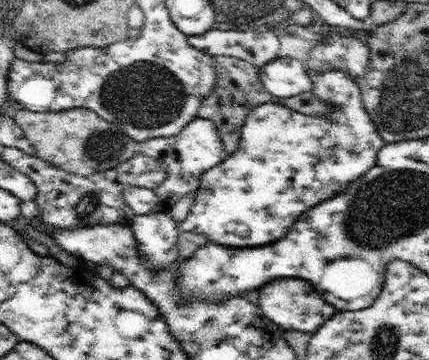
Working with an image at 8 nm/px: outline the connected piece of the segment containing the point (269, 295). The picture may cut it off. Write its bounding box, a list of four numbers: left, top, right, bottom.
[257,278,336,334]

